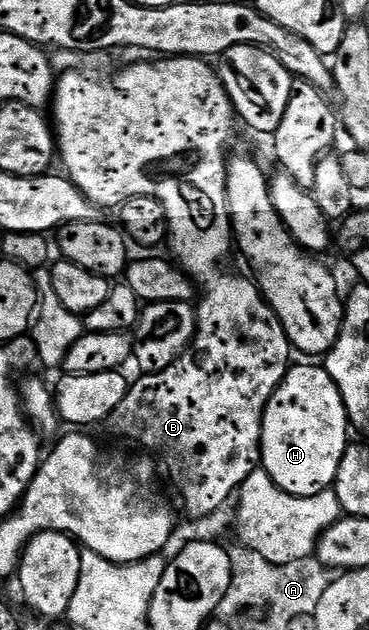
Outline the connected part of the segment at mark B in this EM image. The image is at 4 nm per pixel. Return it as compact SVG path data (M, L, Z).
M181 55L178 57L159 57L155 63L135 63L132 67L127 67L124 71L116 73L112 79L90 79L87 75L82 75L79 69L67 69L62 72L59 84L55 87L55 119L53 115L53 134L57 140L57 155L63 159L62 170L66 178L70 179L73 185L81 192L89 202L95 204L96 208L111 207L117 209L127 199L133 197L153 197L161 201L161 209L165 209L167 218L166 242L171 243L170 254L174 262L182 267L191 277L192 283L201 292L201 298L197 303L195 312L195 338L191 340L191 346L187 348L185 354L177 357L169 369L165 369L156 375L138 376L139 380L132 382L127 389L125 401L117 405L117 409L112 413L109 420L109 427L112 427L123 439L132 439L135 443L140 443L147 451L152 451L155 455L163 458L163 463L167 466L167 471L171 474L171 479L175 482L175 487L179 490L179 495L183 498L183 503L187 506L187 511L195 519L203 519L206 515L211 515L214 511L219 511L227 503L227 498L234 496L242 487L245 480L260 466L261 456L259 453L259 442L263 432L263 410L267 407L267 402L271 400L271 394L278 389L281 381L292 366L293 348L287 339L285 329L281 321L273 313L273 309L263 298L263 292L259 289L258 282L242 279L235 271L226 271L223 262L227 259L231 247L233 251L233 232L231 230L231 215L227 211L227 160L228 156L223 155L223 150L227 147L227 142L231 139L231 134L235 131L237 116L235 106L231 103L227 91L223 88L223 83L219 80L219 72L214 66L211 67L206 58Z

